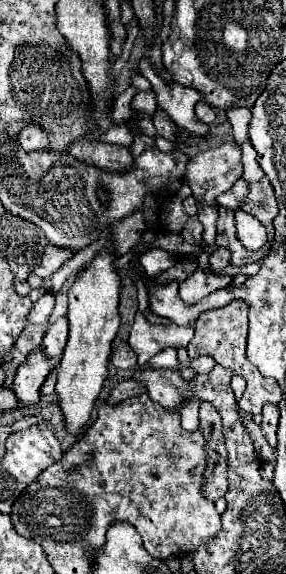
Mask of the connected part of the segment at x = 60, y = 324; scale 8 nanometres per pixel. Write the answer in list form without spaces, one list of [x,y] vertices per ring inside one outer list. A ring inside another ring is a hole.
[[[59,318],[55,324],[51,324],[47,328],[47,334],[43,338],[43,352],[53,358],[53,356],[61,356],[63,354],[63,348],[67,344],[67,318]]]

